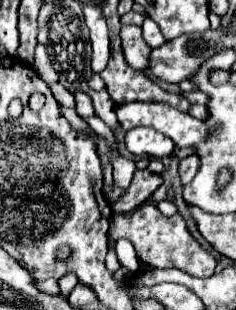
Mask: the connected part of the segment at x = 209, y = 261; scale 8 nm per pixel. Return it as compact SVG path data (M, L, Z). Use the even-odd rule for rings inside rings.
M145 203L139 209L135 209L131 215L113 215L111 216L109 240L127 239L133 243L135 253L141 263L149 267L175 267L181 269L193 277L211 277L215 271L215 257L205 251L197 239L189 233L187 221L181 215L165 217L153 203Z

